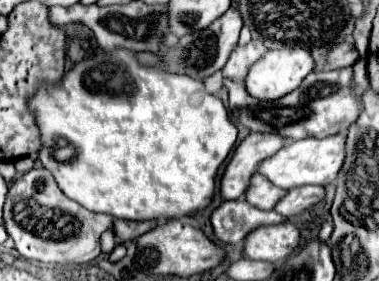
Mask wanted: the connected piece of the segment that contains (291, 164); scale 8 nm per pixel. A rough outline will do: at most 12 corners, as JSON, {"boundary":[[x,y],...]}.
{"boundary":[[346,135],[290,141],[258,173],[282,189],[330,185]]}

